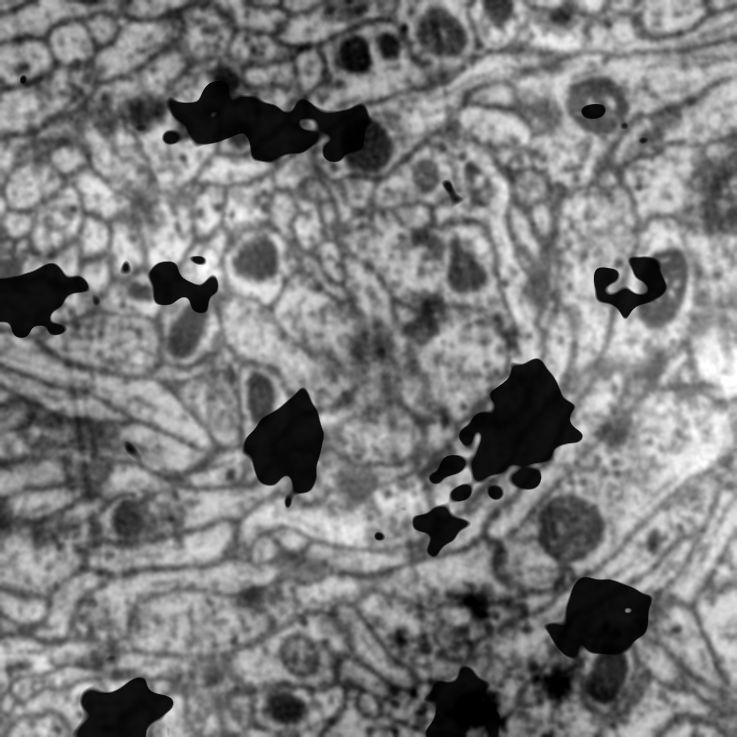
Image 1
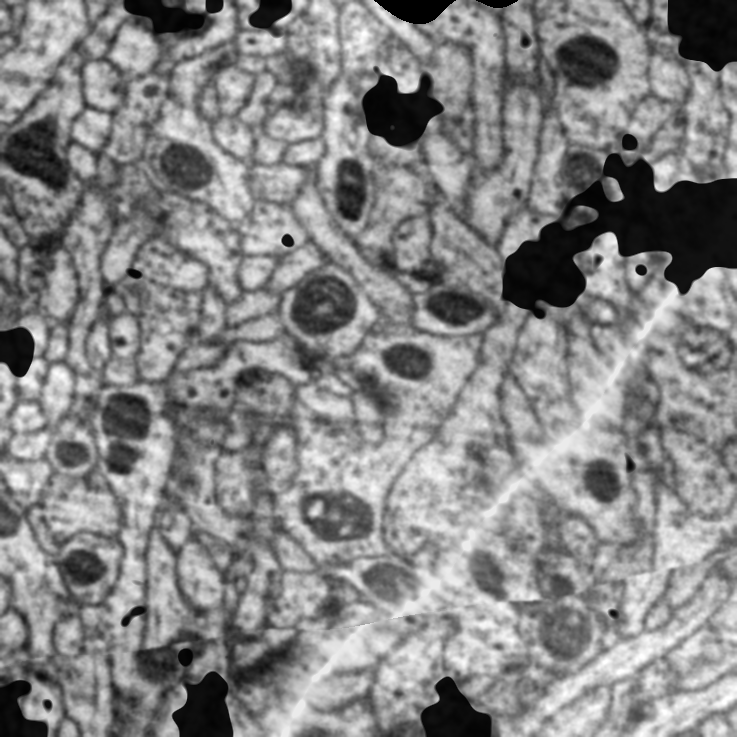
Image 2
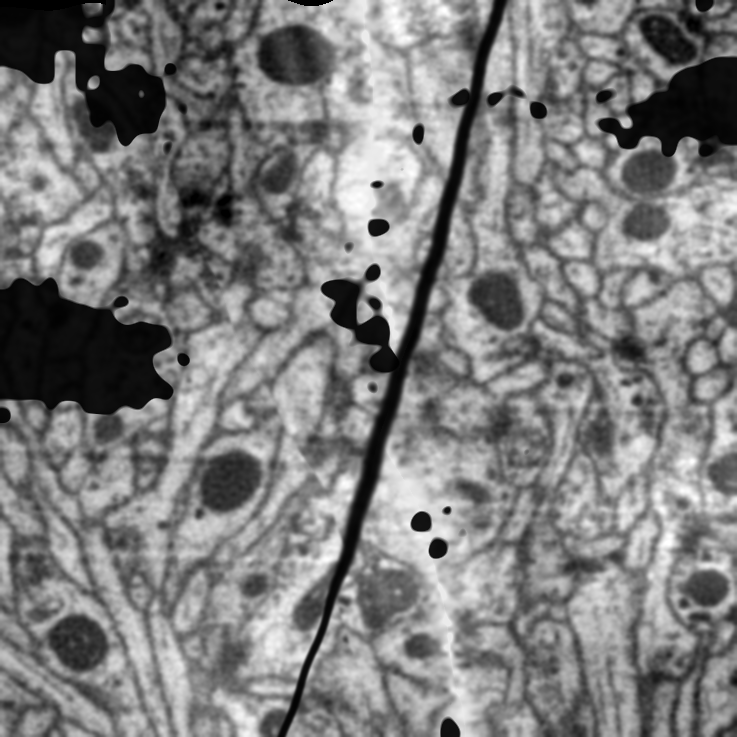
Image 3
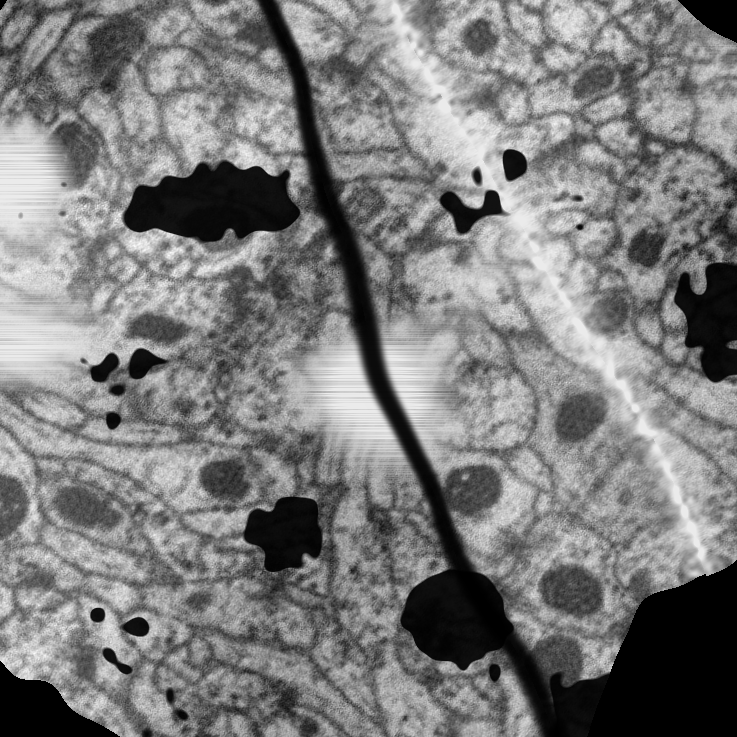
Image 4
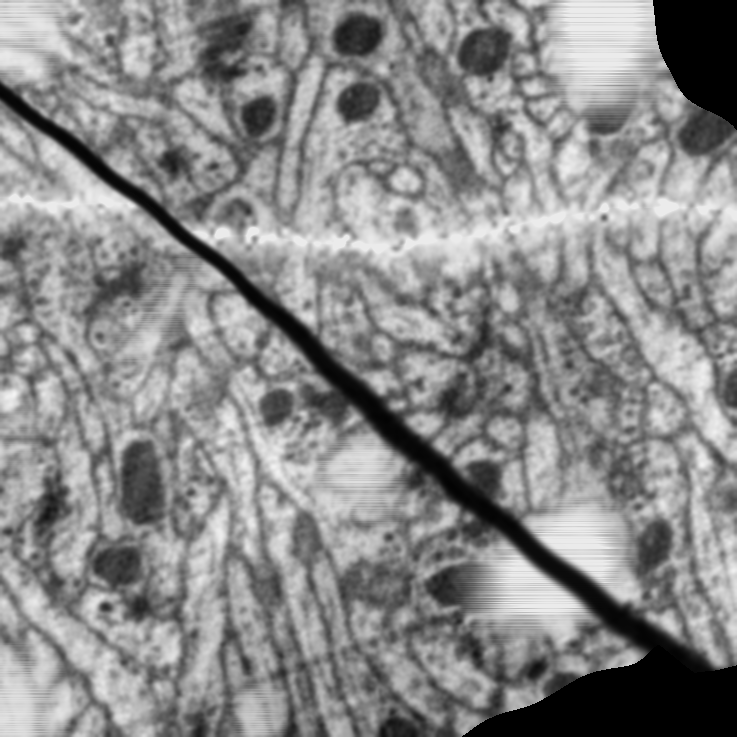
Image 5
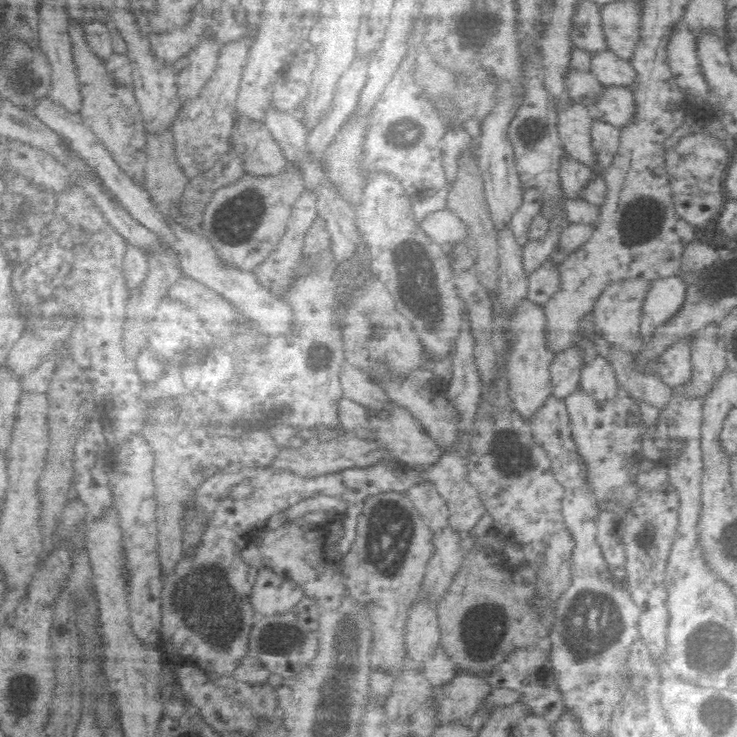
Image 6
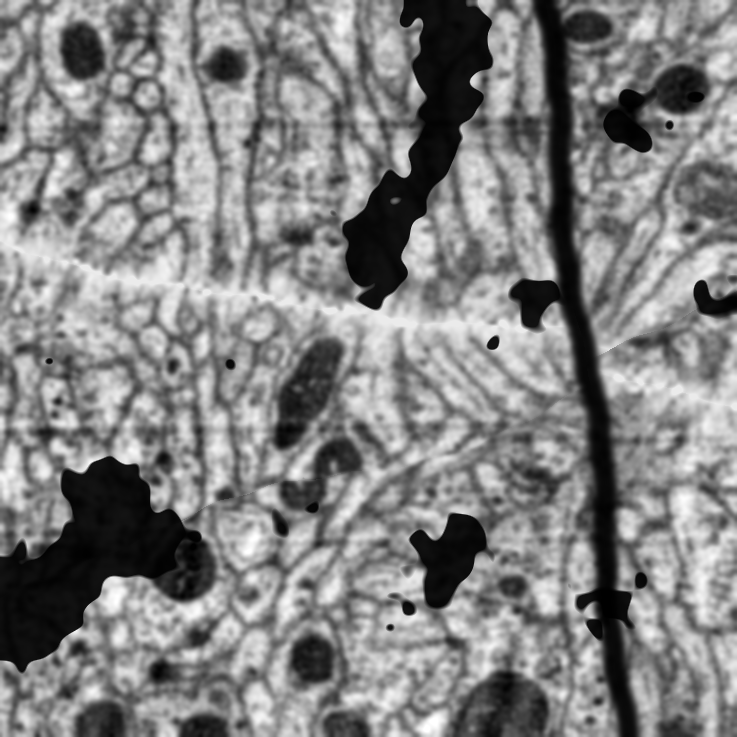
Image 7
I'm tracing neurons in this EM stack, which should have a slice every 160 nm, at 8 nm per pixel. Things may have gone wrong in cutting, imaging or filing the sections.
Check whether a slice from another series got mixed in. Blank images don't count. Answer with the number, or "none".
none

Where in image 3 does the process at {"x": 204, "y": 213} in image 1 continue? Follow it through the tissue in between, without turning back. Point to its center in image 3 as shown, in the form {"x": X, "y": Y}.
{"x": 585, "y": 276}

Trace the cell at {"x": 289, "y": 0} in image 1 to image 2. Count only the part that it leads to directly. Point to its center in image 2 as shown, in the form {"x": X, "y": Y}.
{"x": 54, "y": 398}

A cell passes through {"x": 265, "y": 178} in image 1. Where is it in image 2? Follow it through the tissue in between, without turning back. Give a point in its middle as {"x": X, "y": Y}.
{"x": 248, "y": 305}

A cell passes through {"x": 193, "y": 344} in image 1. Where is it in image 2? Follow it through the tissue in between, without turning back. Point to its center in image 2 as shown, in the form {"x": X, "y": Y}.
{"x": 288, "y": 270}

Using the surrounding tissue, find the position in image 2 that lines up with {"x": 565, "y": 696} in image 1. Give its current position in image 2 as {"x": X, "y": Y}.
{"x": 732, "y": 620}

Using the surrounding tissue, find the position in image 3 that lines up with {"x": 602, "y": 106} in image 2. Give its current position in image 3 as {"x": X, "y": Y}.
{"x": 275, "y": 99}

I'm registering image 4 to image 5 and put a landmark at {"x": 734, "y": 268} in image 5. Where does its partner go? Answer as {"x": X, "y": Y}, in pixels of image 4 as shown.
{"x": 470, "y": 26}

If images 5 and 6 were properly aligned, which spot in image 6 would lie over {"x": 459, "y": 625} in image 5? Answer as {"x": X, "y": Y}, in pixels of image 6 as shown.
{"x": 278, "y": 679}

